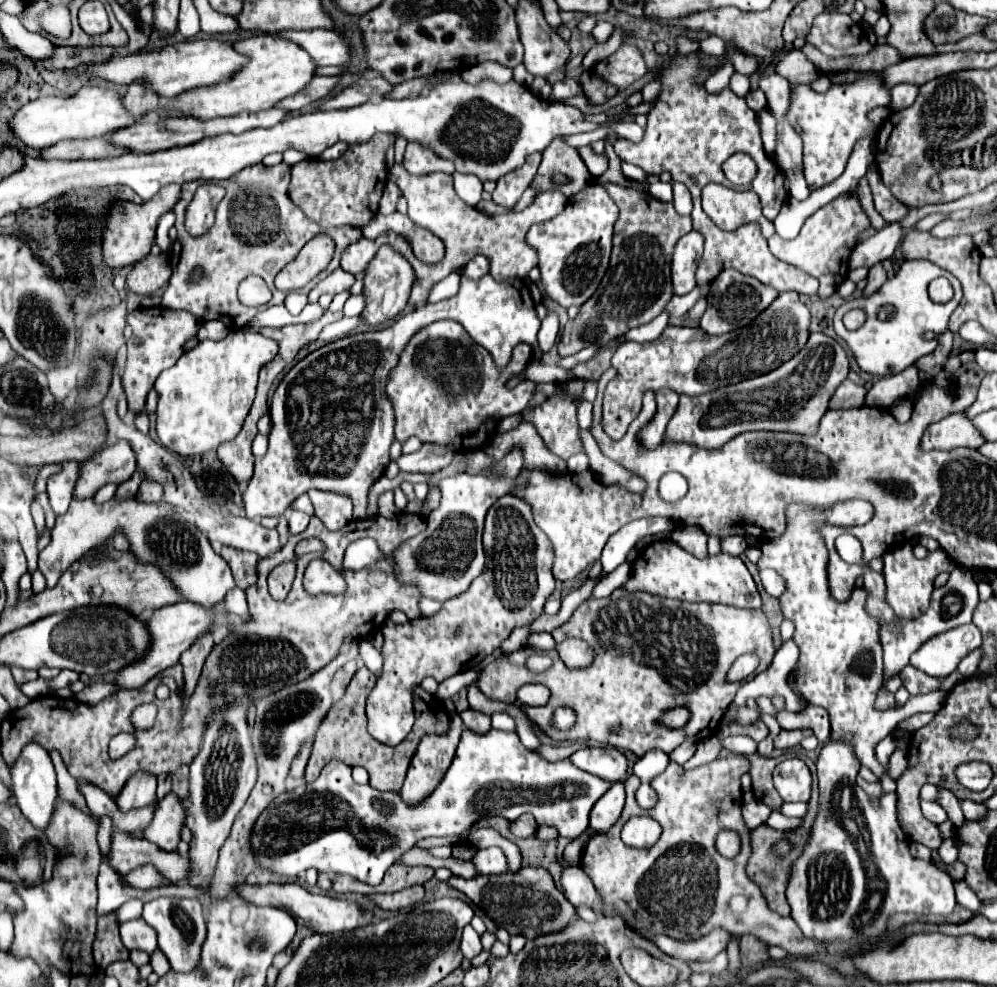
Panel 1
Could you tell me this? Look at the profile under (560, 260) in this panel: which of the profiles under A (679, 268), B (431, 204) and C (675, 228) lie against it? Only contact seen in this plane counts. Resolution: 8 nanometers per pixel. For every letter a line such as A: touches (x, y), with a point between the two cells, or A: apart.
A: apart
B: touches (538, 223)
C: touches (610, 241)

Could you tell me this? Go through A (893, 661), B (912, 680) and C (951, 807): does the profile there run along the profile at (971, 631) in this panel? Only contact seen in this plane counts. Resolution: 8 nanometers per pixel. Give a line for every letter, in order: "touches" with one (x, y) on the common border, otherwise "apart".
A: touches (937, 635)
B: touches (929, 674)
C: apart

